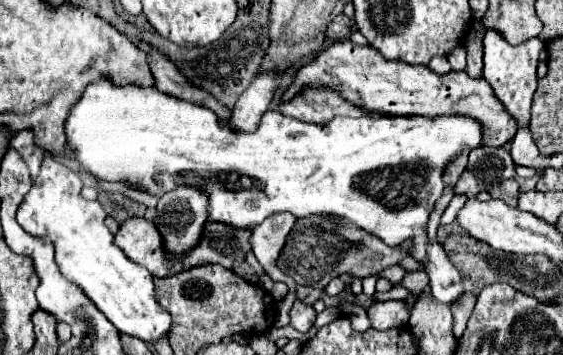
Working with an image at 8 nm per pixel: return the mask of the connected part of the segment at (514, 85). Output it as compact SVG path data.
M487 31L483 45L485 45L483 79L495 89L495 95L503 101L505 109L517 119L519 127L525 127L531 115L531 99L537 89L537 61L543 49L543 41L529 39L521 45L509 45L497 31Z

